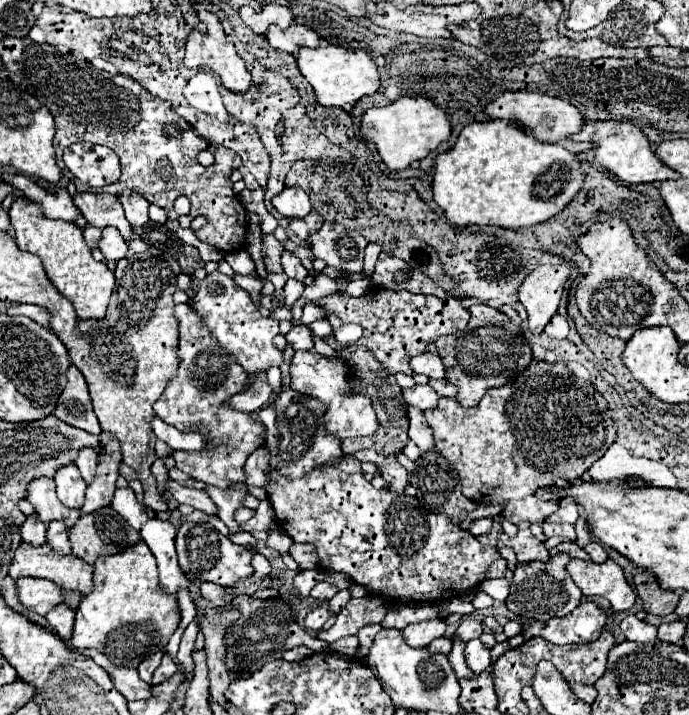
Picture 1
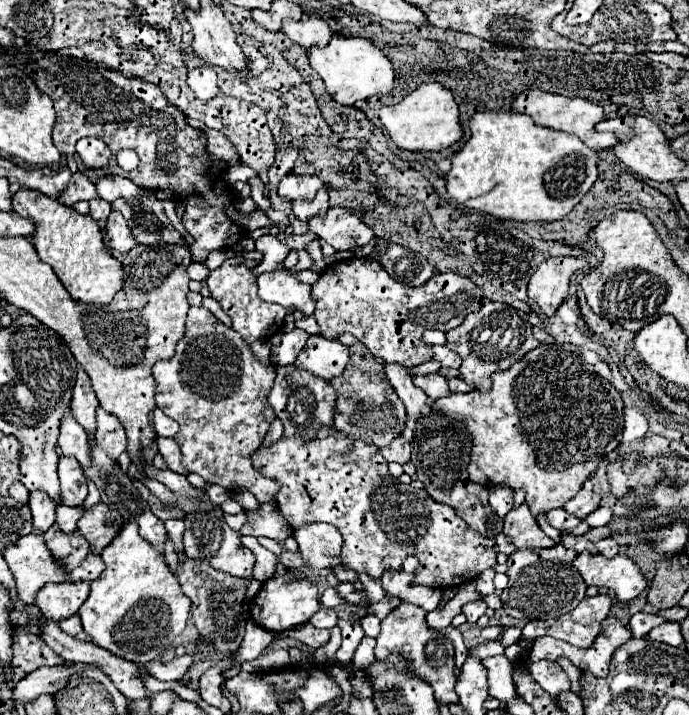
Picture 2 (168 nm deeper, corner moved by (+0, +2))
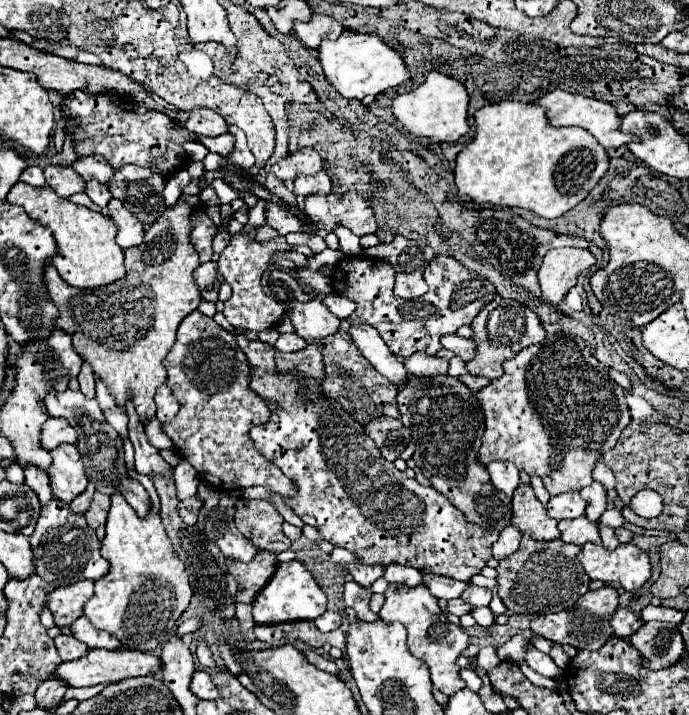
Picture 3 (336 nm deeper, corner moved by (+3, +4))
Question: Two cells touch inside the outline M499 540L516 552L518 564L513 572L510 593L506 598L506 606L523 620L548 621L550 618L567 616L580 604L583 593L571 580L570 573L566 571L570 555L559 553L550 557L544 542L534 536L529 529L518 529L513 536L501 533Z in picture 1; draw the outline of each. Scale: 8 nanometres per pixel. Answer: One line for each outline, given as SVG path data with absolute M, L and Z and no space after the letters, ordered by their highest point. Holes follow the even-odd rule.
M518 529L513 536L501 533L499 540L516 552L517 561L520 564L526 564L535 561L548 561L550 553L541 542L534 536L529 529Z
M559 553L548 561L535 561L526 564L518 563L513 572L510 593L506 598L506 606L510 612L514 612L523 620L548 621L550 618L567 616L580 604L583 593L571 580L570 573L566 571L570 555Z

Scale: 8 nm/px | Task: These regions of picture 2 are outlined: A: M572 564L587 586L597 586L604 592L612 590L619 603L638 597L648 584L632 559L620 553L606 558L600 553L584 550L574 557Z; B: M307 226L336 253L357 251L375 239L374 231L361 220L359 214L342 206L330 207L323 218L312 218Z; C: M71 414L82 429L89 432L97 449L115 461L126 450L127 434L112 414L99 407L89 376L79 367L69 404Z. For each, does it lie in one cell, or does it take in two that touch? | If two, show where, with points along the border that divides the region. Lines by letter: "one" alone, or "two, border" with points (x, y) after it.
A: one
B: one
C: two, border (99, 407), (95, 411), (96, 426), (92, 435)

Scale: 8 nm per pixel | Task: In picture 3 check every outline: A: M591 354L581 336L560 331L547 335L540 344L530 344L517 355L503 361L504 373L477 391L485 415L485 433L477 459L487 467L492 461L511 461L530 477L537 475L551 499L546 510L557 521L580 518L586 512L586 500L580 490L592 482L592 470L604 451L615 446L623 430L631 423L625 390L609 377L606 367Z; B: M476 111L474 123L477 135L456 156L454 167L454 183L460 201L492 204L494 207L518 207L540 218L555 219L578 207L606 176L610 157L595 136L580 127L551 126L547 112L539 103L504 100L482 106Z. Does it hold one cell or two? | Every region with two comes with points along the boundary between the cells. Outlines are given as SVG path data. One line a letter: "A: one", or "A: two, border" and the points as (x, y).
A: two, border (579, 491), (564, 491), (551, 497)
B: one

